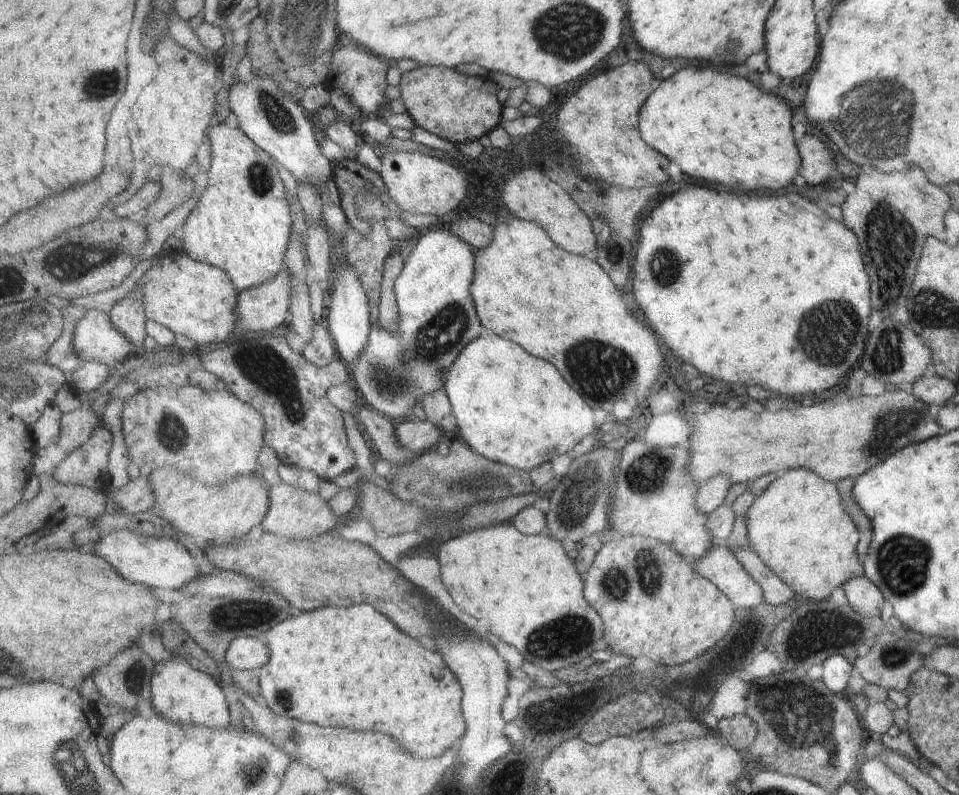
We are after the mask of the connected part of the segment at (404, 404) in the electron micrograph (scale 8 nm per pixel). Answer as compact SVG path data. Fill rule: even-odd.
M443 228L439 231L427 233L423 235L412 249L409 258L406 260L403 272L401 276L396 280L396 297L400 310L400 331L391 332L384 329L381 324L372 325L370 332L370 339L365 347L365 350L361 353L361 356L354 360L349 366L349 372L351 372L351 383L359 390L361 398L365 400L365 406L369 406L376 411L379 411L382 415L393 421L396 420L408 420L413 417L413 410L417 406L421 406L424 410L424 400L430 394L437 391L443 391L446 387L446 382L449 376L449 370L454 366L454 362L462 354L463 349L475 338L481 336L483 332L483 325L479 322L479 316L477 316L478 309L475 306L474 296L472 295L471 285L474 283L476 275L476 250L474 250L468 243L458 239L456 236L449 234Z

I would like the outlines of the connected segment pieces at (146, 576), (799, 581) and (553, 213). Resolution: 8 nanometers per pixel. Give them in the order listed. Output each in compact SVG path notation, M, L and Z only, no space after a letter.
M129 529L113 531L100 537L100 540L94 542L93 553L102 556L109 564L115 564L114 567L119 568L127 580L143 582L151 588L181 590L200 575L194 558L181 542L163 537L148 537Z
M793 469L777 474L746 511L746 528L749 549L755 550L759 560L775 573L797 596L807 601L829 598L833 590L843 586L850 578L863 576L859 556L856 554L858 532L849 522L848 513L841 512L840 498L834 483L823 480L805 469Z
M531 168L523 169L506 182L501 195L510 213L540 224L561 248L567 248L569 252L585 256L587 252L593 252L598 247L593 221L582 211L582 208L575 204L575 200L569 196L566 189L557 184L550 176L548 177L545 171L531 170Z

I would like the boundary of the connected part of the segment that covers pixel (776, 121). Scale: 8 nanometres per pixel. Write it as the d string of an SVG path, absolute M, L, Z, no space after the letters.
M693 66L676 72L673 78L665 80L661 88L651 93L650 98L651 100L647 99L647 104L643 104L643 116L639 116L643 140L647 140L647 144L655 150L663 152L669 160L677 162L685 174L733 190L737 190L739 186L745 192L757 188L785 188L797 174L799 156L791 140L791 112L787 104L777 96L759 92L757 86L749 84L747 80Z

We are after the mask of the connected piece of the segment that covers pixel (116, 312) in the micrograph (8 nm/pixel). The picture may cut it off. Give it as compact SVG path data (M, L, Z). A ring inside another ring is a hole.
M137 284L127 296L114 304L109 312L117 330L134 344L133 354L143 352L143 342L147 335L149 336L146 329L148 318L145 302L144 293Z

